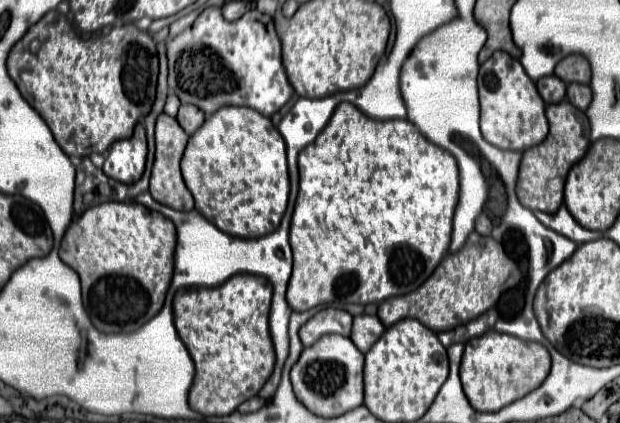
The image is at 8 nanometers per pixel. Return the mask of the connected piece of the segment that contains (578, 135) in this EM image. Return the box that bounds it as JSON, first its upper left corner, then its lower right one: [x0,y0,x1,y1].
[517,100,591,214]

